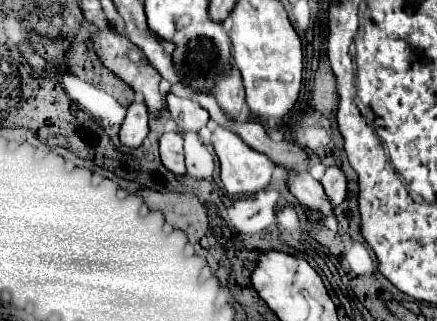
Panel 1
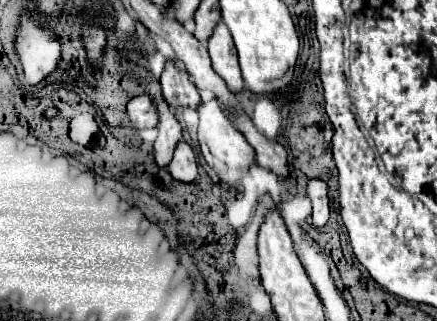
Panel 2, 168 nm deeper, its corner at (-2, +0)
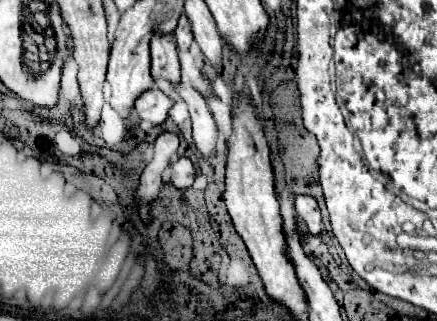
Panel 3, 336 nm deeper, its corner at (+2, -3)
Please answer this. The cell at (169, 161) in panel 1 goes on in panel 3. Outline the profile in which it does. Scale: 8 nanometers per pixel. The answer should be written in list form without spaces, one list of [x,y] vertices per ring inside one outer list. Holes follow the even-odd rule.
[[[179,158],[175,164],[171,164],[171,184],[179,190],[185,190],[193,184],[195,168],[189,158]]]

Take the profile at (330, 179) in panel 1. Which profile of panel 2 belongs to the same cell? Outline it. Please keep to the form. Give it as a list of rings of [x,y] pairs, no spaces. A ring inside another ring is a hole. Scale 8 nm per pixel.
[[[311,179],[307,195],[313,203],[313,225],[323,227],[329,221],[329,187],[323,179]]]

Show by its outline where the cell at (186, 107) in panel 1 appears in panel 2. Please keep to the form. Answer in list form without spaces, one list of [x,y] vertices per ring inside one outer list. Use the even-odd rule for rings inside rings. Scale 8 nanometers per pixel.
[[[171,59],[165,63],[165,71],[161,75],[161,85],[163,85],[163,97],[169,107],[197,109],[197,105],[201,105],[197,87],[189,81],[185,71],[175,67],[175,63]]]

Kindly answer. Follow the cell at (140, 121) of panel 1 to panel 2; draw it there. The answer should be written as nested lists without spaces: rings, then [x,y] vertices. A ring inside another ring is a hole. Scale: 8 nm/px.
[[[139,95],[139,97],[133,97],[129,103],[127,103],[127,113],[129,113],[129,119],[131,119],[131,125],[135,129],[149,129],[149,127],[155,127],[157,125],[157,109],[151,101],[151,97],[145,97],[145,95]]]

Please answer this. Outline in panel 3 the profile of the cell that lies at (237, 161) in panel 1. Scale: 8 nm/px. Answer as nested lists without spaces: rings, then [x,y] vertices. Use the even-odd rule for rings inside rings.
[[[177,84],[177,86],[173,86],[173,90],[189,106],[189,114],[191,114],[191,120],[193,120],[193,138],[195,138],[197,148],[201,150],[201,154],[205,158],[213,156],[215,150],[217,150],[219,132],[217,132],[217,126],[213,122],[213,116],[209,112],[207,104],[205,104],[205,98],[187,84]]]

